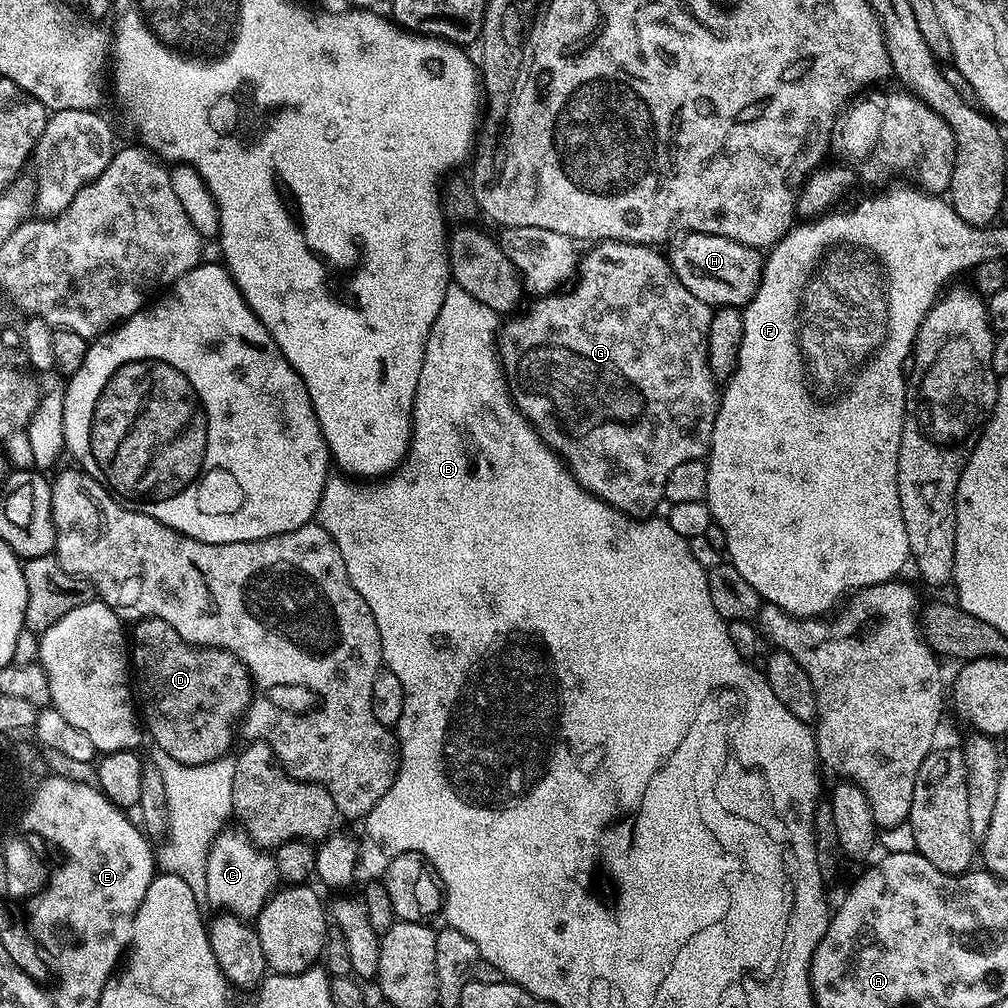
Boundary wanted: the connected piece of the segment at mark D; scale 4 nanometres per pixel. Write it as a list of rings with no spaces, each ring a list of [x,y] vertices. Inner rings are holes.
[[[142,620],[133,628],[136,629],[130,632],[130,668],[138,685],[142,724],[147,735],[148,732],[152,735],[157,749],[183,764],[205,764],[225,755],[232,744],[232,726],[235,722],[237,725],[238,719],[253,703],[254,685],[247,666],[223,648],[201,648],[187,644],[174,626],[161,620]]]

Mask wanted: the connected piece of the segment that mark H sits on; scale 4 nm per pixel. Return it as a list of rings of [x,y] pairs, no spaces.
[[[690,232],[673,252],[670,263],[676,276],[702,302],[721,308],[743,309],[762,288],[762,269],[765,257],[761,249],[751,248],[714,234]]]

